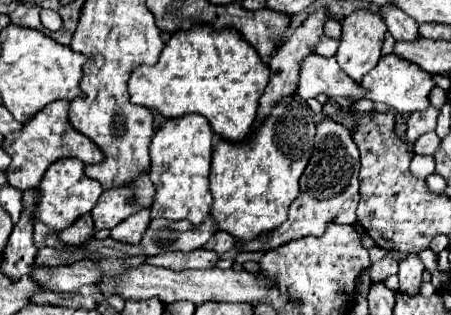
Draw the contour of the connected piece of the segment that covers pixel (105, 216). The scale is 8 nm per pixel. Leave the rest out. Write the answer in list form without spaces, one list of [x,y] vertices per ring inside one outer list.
[[[140,173],[134,181],[122,187],[114,187],[102,193],[98,205],[92,209],[96,229],[112,229],[126,217],[150,207],[156,189],[150,181],[150,173]]]

